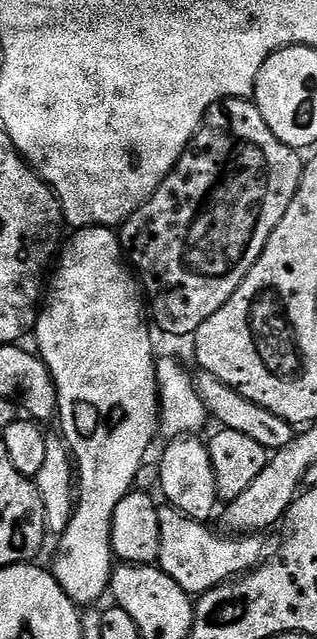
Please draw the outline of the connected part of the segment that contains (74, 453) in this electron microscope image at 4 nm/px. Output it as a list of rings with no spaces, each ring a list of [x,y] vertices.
[[[85,226],[72,234],[75,235],[71,239],[68,237],[58,251],[55,275],[53,270],[45,305],[35,321],[33,339],[34,349],[55,381],[57,423],[63,429],[61,438],[77,471],[74,510],[68,527],[58,535],[55,559],[49,563],[49,569],[57,584],[61,584],[65,596],[69,596],[76,606],[88,608],[101,603],[99,601],[103,594],[105,598],[111,585],[113,512],[117,512],[117,504],[121,504],[123,497],[136,485],[138,469],[145,465],[143,457],[155,433],[160,433],[161,399],[159,381],[155,378],[157,353],[151,347],[152,327],[145,317],[145,298],[136,275],[125,261],[118,233],[109,226]]]

